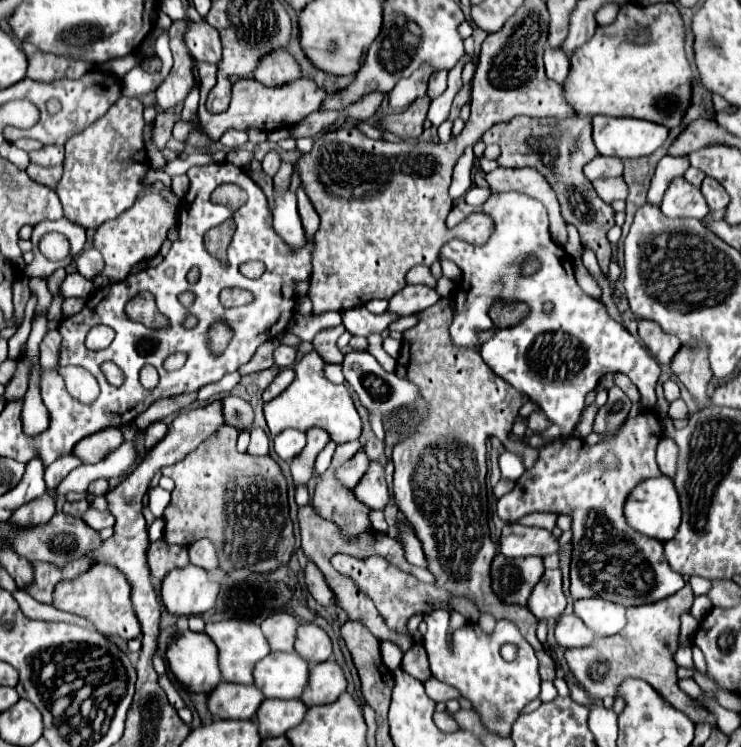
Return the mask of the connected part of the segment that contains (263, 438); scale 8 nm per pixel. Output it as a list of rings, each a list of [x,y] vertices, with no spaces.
[[[257,427],[251,429],[251,443],[249,443],[247,453],[249,455],[267,455],[269,453],[269,439],[263,429],[257,429]]]

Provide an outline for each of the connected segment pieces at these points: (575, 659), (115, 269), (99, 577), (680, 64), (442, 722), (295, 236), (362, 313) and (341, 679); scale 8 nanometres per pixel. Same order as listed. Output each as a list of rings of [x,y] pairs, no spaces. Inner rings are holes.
[[[687,583],[681,591],[677,591],[675,595],[667,597],[667,599],[661,599],[659,603],[649,603],[649,605],[639,605],[639,607],[629,607],[627,609],[627,625],[621,633],[617,635],[611,635],[611,637],[601,637],[601,639],[595,639],[589,647],[581,647],[581,649],[567,649],[565,651],[565,659],[567,659],[567,665],[571,663],[571,673],[575,675],[577,683],[589,691],[589,695],[593,699],[603,699],[603,697],[615,697],[617,691],[619,691],[619,685],[629,679],[629,677],[637,677],[637,679],[643,679],[647,683],[651,683],[655,687],[655,691],[659,691],[659,695],[663,695],[663,699],[667,699],[675,709],[687,713],[695,723],[715,723],[715,715],[713,713],[707,713],[703,715],[703,711],[695,711],[695,707],[691,707],[691,697],[685,695],[679,687],[677,687],[677,665],[673,661],[673,653],[677,651],[677,637],[679,637],[679,617],[683,613],[687,613],[693,605],[693,591],[691,591],[691,585]]]
[[[145,191],[139,195],[131,209],[121,213],[117,219],[97,227],[93,235],[93,247],[103,255],[105,267],[91,279],[95,289],[101,289],[111,283],[123,283],[137,263],[149,261],[159,253],[163,241],[167,239],[167,231],[175,225],[177,209],[171,207],[157,191]]]
[[[93,565],[83,575],[57,583],[53,591],[53,607],[75,613],[87,621],[91,621],[101,633],[121,637],[123,641],[137,639],[141,635],[139,621],[135,619],[135,611],[129,599],[129,583],[123,573],[111,565]]]
[[[625,3],[611,25],[603,25],[603,27],[599,25],[595,35],[583,47],[575,49],[575,55],[571,57],[571,75],[565,87],[567,101],[575,105],[575,111],[579,115],[593,117],[601,113],[609,117],[637,117],[665,125],[667,129],[681,125],[683,115],[691,107],[691,91],[693,91],[693,71],[685,53],[685,23],[679,9],[673,3],[655,3],[647,7]],[[635,21],[641,21],[647,27],[651,37],[649,45],[631,43],[631,37],[637,33],[631,29]],[[649,51],[657,51],[661,63],[657,63]]]
[[[435,713],[435,725],[441,729],[441,731],[457,731],[459,727],[457,727],[457,723],[449,717],[449,715],[445,715],[445,713]]]
[[[291,189],[285,191],[275,191],[275,211],[273,211],[273,223],[275,231],[295,247],[303,247],[303,225],[297,213],[297,197]]]
[[[355,307],[351,311],[343,311],[343,325],[351,335],[361,335],[367,337],[369,333],[375,331],[385,331],[391,323],[396,321],[399,316],[389,312],[383,315],[371,315],[365,307]]]
[[[327,659],[323,663],[317,663],[311,669],[311,677],[301,699],[309,707],[327,705],[327,703],[333,703],[345,689],[347,689],[347,679],[343,669],[337,665],[337,661]]]

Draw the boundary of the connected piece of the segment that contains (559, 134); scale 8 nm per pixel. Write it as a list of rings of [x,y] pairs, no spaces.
[[[513,117],[511,121],[505,121],[505,123],[499,123],[499,125],[491,127],[491,131],[487,131],[487,135],[483,135],[483,143],[485,145],[497,143],[501,147],[501,155],[497,159],[497,163],[501,167],[509,167],[509,169],[533,167],[547,179],[547,183],[553,187],[553,191],[555,191],[555,195],[561,203],[561,213],[563,213],[565,221],[579,229],[581,243],[595,251],[599,267],[601,267],[604,274],[607,274],[609,259],[611,259],[611,245],[607,241],[607,231],[615,225],[615,211],[613,211],[611,205],[607,205],[603,199],[599,199],[599,195],[595,195],[595,189],[593,189],[591,181],[583,175],[583,165],[589,163],[593,157],[597,157],[597,149],[595,149],[593,139],[591,139],[591,119],[589,117],[575,117],[575,119],[565,119],[565,121],[559,119],[559,123],[557,123],[555,119]]]

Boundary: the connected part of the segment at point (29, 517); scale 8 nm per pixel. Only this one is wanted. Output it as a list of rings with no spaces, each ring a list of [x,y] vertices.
[[[51,491],[43,493],[41,497],[33,499],[31,503],[21,505],[13,515],[11,515],[11,523],[25,527],[25,525],[39,525],[39,523],[47,523],[55,513],[55,495]]]

